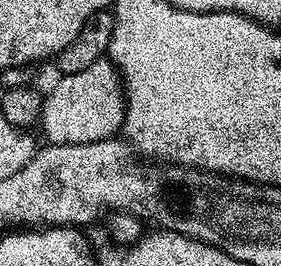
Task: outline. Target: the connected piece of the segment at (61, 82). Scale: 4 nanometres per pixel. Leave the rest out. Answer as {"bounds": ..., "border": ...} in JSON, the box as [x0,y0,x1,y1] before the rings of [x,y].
{"bounds":[41,57,125,145],"border":[[[104,57],[93,61],[89,69],[81,73],[59,75],[52,85],[51,92],[46,92],[43,101],[41,128],[48,144],[85,145],[93,141],[110,139],[120,134],[123,126],[123,108],[125,92],[121,86],[118,71],[110,58]]]}

